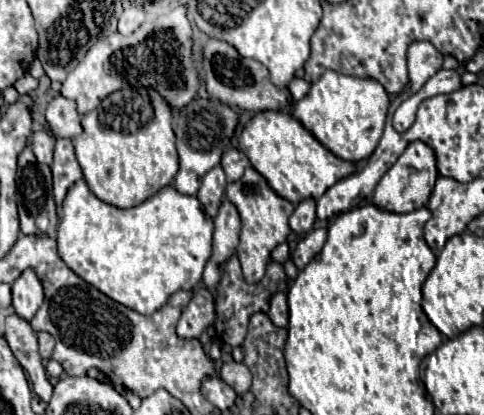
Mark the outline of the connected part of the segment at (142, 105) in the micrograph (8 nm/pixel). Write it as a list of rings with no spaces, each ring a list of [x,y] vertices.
[[[127,89],[111,93],[97,109],[89,111],[81,119],[83,133],[75,137],[75,155],[83,169],[83,177],[89,185],[89,189],[105,203],[115,207],[135,207],[155,193],[159,193],[163,187],[171,185],[177,171],[179,171],[179,157],[175,149],[175,133],[173,133],[173,111],[165,101],[161,101],[161,95],[151,93],[149,99],[143,99],[137,93],[131,93]]]

